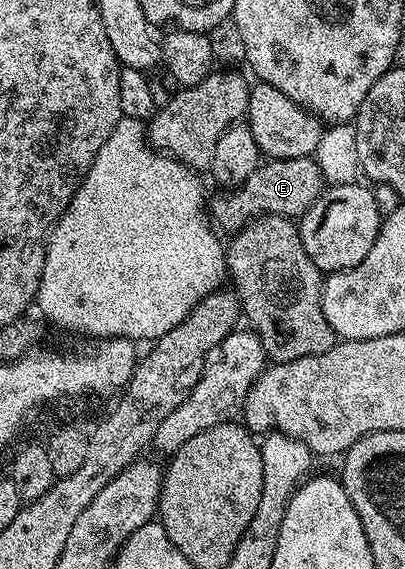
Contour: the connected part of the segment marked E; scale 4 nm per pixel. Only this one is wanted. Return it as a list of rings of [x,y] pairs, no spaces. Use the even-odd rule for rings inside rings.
[[[314,158],[272,159],[264,162],[250,177],[230,193],[209,203],[209,219],[220,232],[238,233],[260,215],[301,217],[325,190],[322,169]]]

